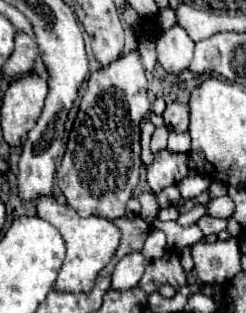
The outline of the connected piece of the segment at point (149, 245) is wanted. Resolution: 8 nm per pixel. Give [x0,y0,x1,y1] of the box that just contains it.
[142,229,166,261]

